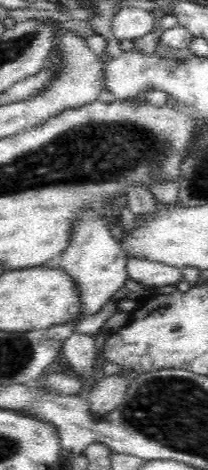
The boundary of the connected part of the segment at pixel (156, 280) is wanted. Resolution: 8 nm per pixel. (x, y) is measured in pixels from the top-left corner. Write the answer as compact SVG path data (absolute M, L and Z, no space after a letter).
M129 258L126 270L129 279L135 280L143 286L177 285L184 276L182 270L175 266L139 258Z

